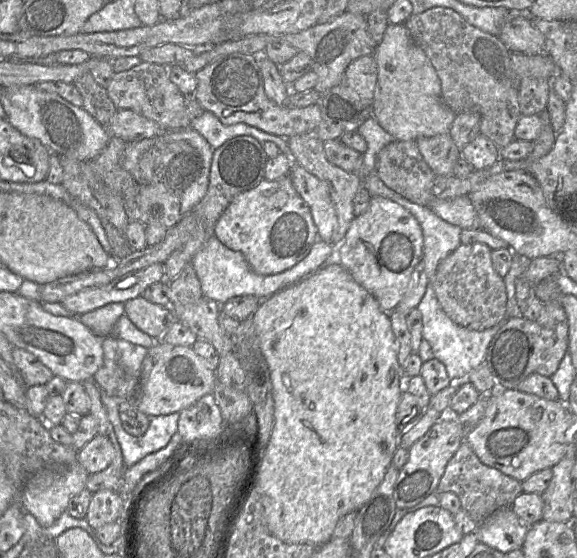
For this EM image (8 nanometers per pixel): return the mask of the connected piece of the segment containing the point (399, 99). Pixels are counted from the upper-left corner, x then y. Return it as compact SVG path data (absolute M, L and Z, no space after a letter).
M404 23L388 25L382 41L373 52L373 57L378 66L378 80L372 111L379 125L397 141L416 141L421 137L448 133L457 114L442 101L441 83L436 70L425 52L412 40Z

